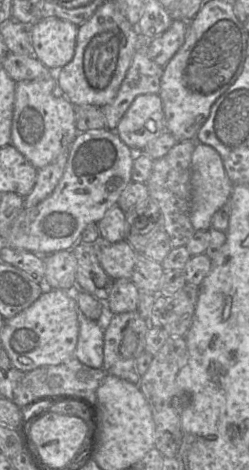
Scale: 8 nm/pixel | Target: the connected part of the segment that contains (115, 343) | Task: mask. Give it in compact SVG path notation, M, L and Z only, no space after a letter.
M139 311L114 314L104 330L103 369L107 374L130 381L138 385L140 376L136 370L136 362L145 351L145 337L150 325L142 318Z

